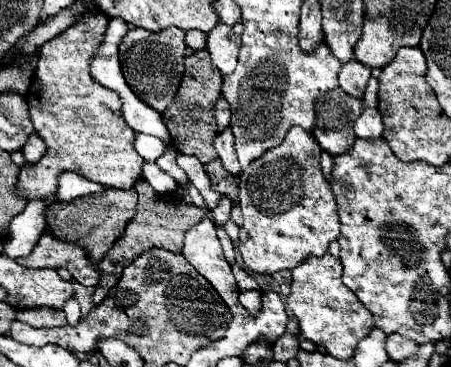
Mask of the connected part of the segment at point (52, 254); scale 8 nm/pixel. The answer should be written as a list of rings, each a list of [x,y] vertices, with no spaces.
[[[49,233],[41,235],[39,243],[35,245],[35,249],[31,251],[29,257],[21,257],[17,259],[19,265],[29,267],[29,269],[67,269],[71,273],[71,277],[85,285],[85,287],[97,287],[99,285],[99,267],[95,263],[89,261],[87,253],[75,245],[75,243],[67,243],[61,241]]]

